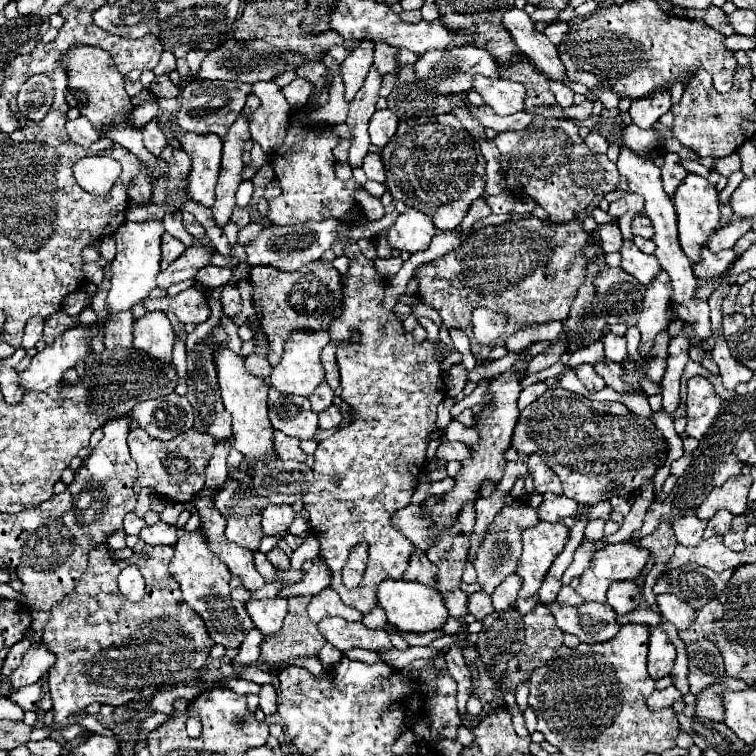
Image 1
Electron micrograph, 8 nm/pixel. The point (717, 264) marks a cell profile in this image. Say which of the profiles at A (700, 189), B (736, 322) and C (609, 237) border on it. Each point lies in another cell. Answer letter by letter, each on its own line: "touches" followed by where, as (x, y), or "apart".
A: touches (700, 255)
B: apart
C: apart

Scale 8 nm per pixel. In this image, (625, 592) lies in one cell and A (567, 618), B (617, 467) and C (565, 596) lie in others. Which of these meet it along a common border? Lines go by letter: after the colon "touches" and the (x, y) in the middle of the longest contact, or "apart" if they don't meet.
A: touches (611, 607)
B: apart
C: apart

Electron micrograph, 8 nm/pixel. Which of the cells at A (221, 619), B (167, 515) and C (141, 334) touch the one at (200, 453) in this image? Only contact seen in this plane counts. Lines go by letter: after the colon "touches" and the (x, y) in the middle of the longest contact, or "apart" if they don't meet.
A: apart
B: touches (176, 501)
C: apart

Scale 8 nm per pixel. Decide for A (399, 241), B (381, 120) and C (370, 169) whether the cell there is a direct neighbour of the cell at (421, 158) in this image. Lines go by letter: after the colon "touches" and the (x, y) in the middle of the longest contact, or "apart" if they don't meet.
A: touches (426, 215)
B: touches (392, 136)
C: touches (384, 167)

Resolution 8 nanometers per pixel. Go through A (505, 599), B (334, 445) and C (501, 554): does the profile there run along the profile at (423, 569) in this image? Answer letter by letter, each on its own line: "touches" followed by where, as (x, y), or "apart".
A: apart
B: touches (409, 561)
C: apart

